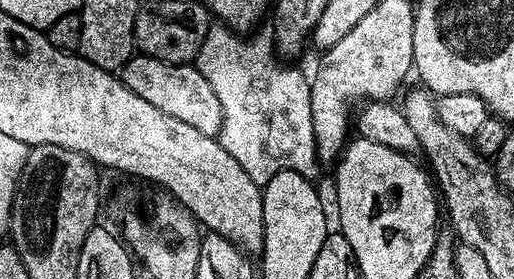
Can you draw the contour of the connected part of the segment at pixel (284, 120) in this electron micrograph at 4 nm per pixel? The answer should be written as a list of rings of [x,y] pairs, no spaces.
[[[224,24],[210,25],[193,64],[207,84],[211,84],[219,100],[219,108],[223,108],[223,124],[219,135],[221,146],[227,148],[231,156],[235,156],[239,168],[243,168],[243,172],[247,172],[253,182],[264,187],[276,173],[284,170],[315,175],[319,159],[315,148],[315,128],[311,120],[310,79],[306,75],[304,78],[293,67],[296,65],[282,61],[273,45],[272,33],[268,29],[260,30],[246,36],[230,30]]]

